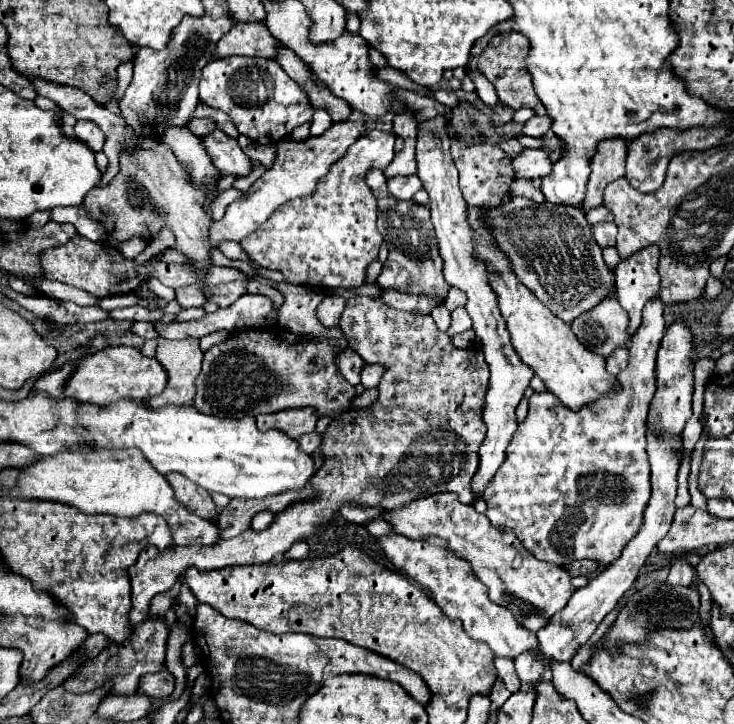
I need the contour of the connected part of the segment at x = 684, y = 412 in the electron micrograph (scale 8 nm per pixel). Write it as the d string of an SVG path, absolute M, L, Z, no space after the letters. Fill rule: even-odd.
M675 319L661 341L661 349L657 355L657 391L651 401L649 417L647 417L647 455L651 463L651 499L645 509L645 521L639 533L625 545L621 557L605 567L597 577L591 577L589 583L583 589L577 589L573 597L569 599L567 607L561 613L555 613L549 623L537 633L539 647L545 655L557 659L557 661L569 661L581 645L589 641L589 637L595 633L597 625L603 621L607 613L611 613L617 605L617 601L625 595L625 591L633 585L637 579L639 567L647 561L649 553L655 549L655 543L661 541L673 521L675 513L675 495L677 495L677 471L679 461L671 447L671 437L679 435L691 417L691 399L693 399L693 357L695 357L695 337L691 333L691 327Z

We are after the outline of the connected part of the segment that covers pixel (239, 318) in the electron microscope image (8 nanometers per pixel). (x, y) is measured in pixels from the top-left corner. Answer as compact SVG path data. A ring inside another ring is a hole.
M241 295L233 305L217 309L215 313L205 315L199 321L185 323L161 323L153 321L155 329L165 339L185 339L185 337L203 337L217 329L241 331L249 327L261 327L263 321L275 311L275 305L265 295Z

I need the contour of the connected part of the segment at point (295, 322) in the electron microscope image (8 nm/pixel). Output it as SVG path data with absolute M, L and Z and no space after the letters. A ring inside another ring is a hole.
M273 283L275 291L283 295L283 305L279 307L279 325L309 337L345 337L341 329L325 329L317 319L317 305L323 301L323 291L307 285L291 285L291 283Z

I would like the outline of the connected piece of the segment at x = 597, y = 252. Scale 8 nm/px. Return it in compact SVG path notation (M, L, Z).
M511 197L507 203L483 209L481 221L491 229L495 245L509 259L517 279L565 323L615 297L615 273L605 265L601 247L593 241L591 225L579 207Z

